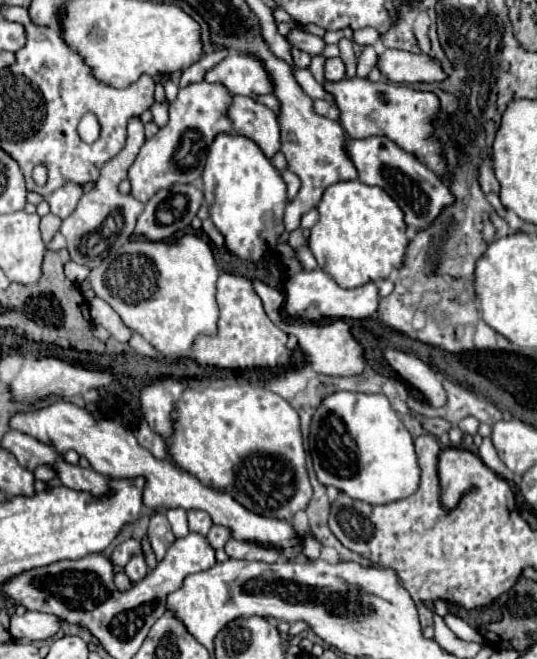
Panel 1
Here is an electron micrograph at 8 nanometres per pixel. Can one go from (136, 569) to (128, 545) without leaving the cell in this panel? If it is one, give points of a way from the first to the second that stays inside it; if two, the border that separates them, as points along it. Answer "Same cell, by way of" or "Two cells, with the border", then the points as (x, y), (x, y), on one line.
Two cells, with the border (124, 569), (124, 567), (129, 563), (129, 560), (133, 556), (142, 555)

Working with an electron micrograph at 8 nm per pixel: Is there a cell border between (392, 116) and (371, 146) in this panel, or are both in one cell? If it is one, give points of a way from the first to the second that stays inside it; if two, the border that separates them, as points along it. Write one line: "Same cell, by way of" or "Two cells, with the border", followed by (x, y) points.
Two cells, with the border (346, 135), (358, 139), (366, 138), (367, 136), (389, 137), (389, 140), (393, 140), (397, 146), (400, 146), (407, 152), (412, 152), (426, 164)

